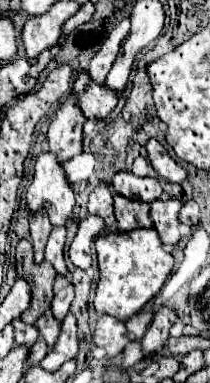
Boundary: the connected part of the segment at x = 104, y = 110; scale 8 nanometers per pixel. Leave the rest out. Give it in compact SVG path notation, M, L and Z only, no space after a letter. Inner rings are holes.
M80 71L72 85L78 105L86 117L106 117L118 103L118 93L110 93L106 85L98 85L90 79L86 71Z

